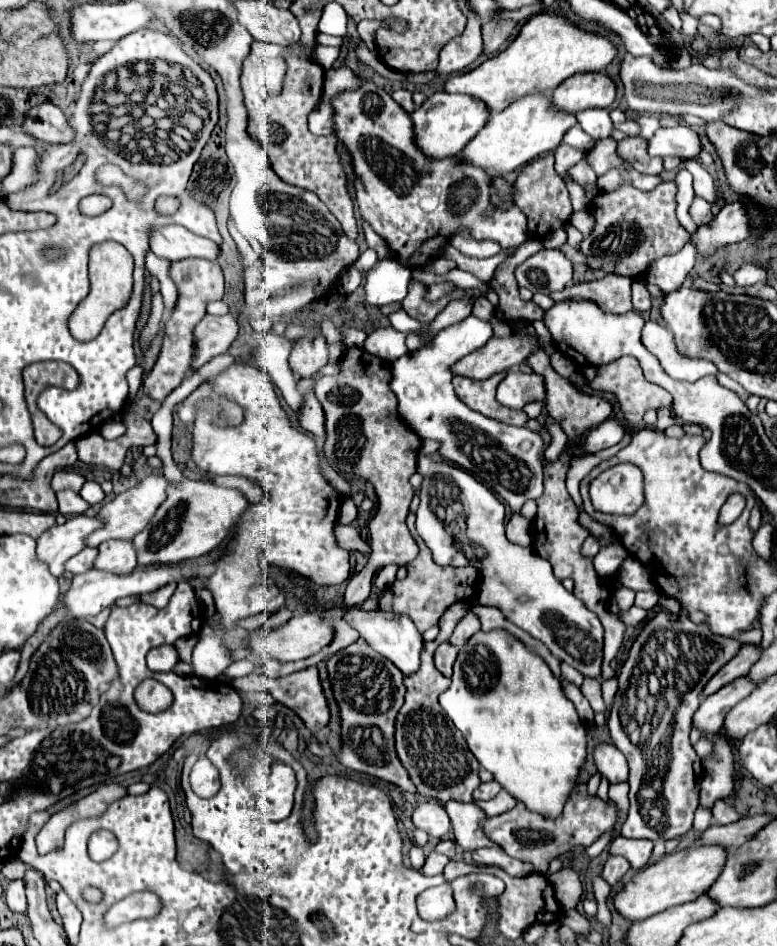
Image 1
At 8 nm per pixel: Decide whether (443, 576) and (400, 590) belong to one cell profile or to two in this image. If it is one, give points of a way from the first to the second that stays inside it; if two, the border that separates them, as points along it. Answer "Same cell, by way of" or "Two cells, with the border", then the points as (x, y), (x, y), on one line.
Same cell, by way of (421, 593)

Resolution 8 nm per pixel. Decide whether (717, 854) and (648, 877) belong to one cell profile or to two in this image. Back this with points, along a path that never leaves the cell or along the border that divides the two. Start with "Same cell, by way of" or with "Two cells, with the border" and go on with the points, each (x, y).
Same cell, by way of (671, 875)

